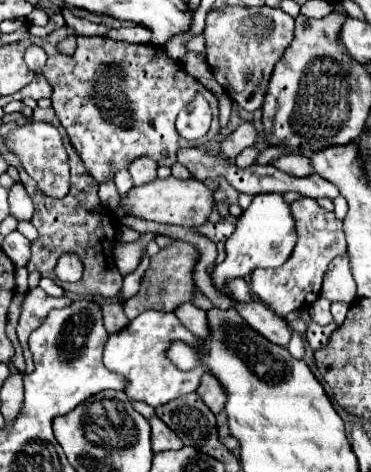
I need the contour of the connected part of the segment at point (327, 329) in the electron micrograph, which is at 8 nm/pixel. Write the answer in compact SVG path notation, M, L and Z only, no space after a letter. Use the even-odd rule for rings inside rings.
M308 320L306 340L308 340L310 348L312 348L312 350L324 348L324 344L326 344L326 342L328 342L328 338L330 338L330 334L332 334L337 327L338 326L334 322L328 324L328 326L320 326L320 324L316 324L316 322Z

